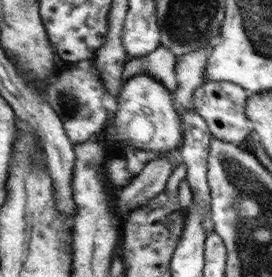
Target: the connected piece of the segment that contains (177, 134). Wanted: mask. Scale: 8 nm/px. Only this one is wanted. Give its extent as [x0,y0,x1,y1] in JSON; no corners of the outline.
[100,73,183,153]

